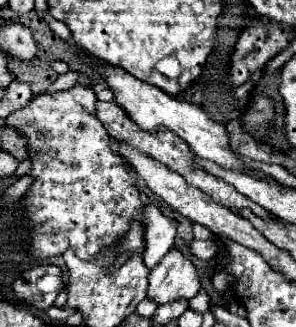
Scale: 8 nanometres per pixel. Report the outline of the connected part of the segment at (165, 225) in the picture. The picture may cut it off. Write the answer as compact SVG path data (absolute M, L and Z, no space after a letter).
M148 204L144 210L148 230L146 230L146 250L142 254L142 260L146 268L154 268L156 262L164 258L164 254L174 246L176 228L174 224L160 214L160 210L154 204Z

